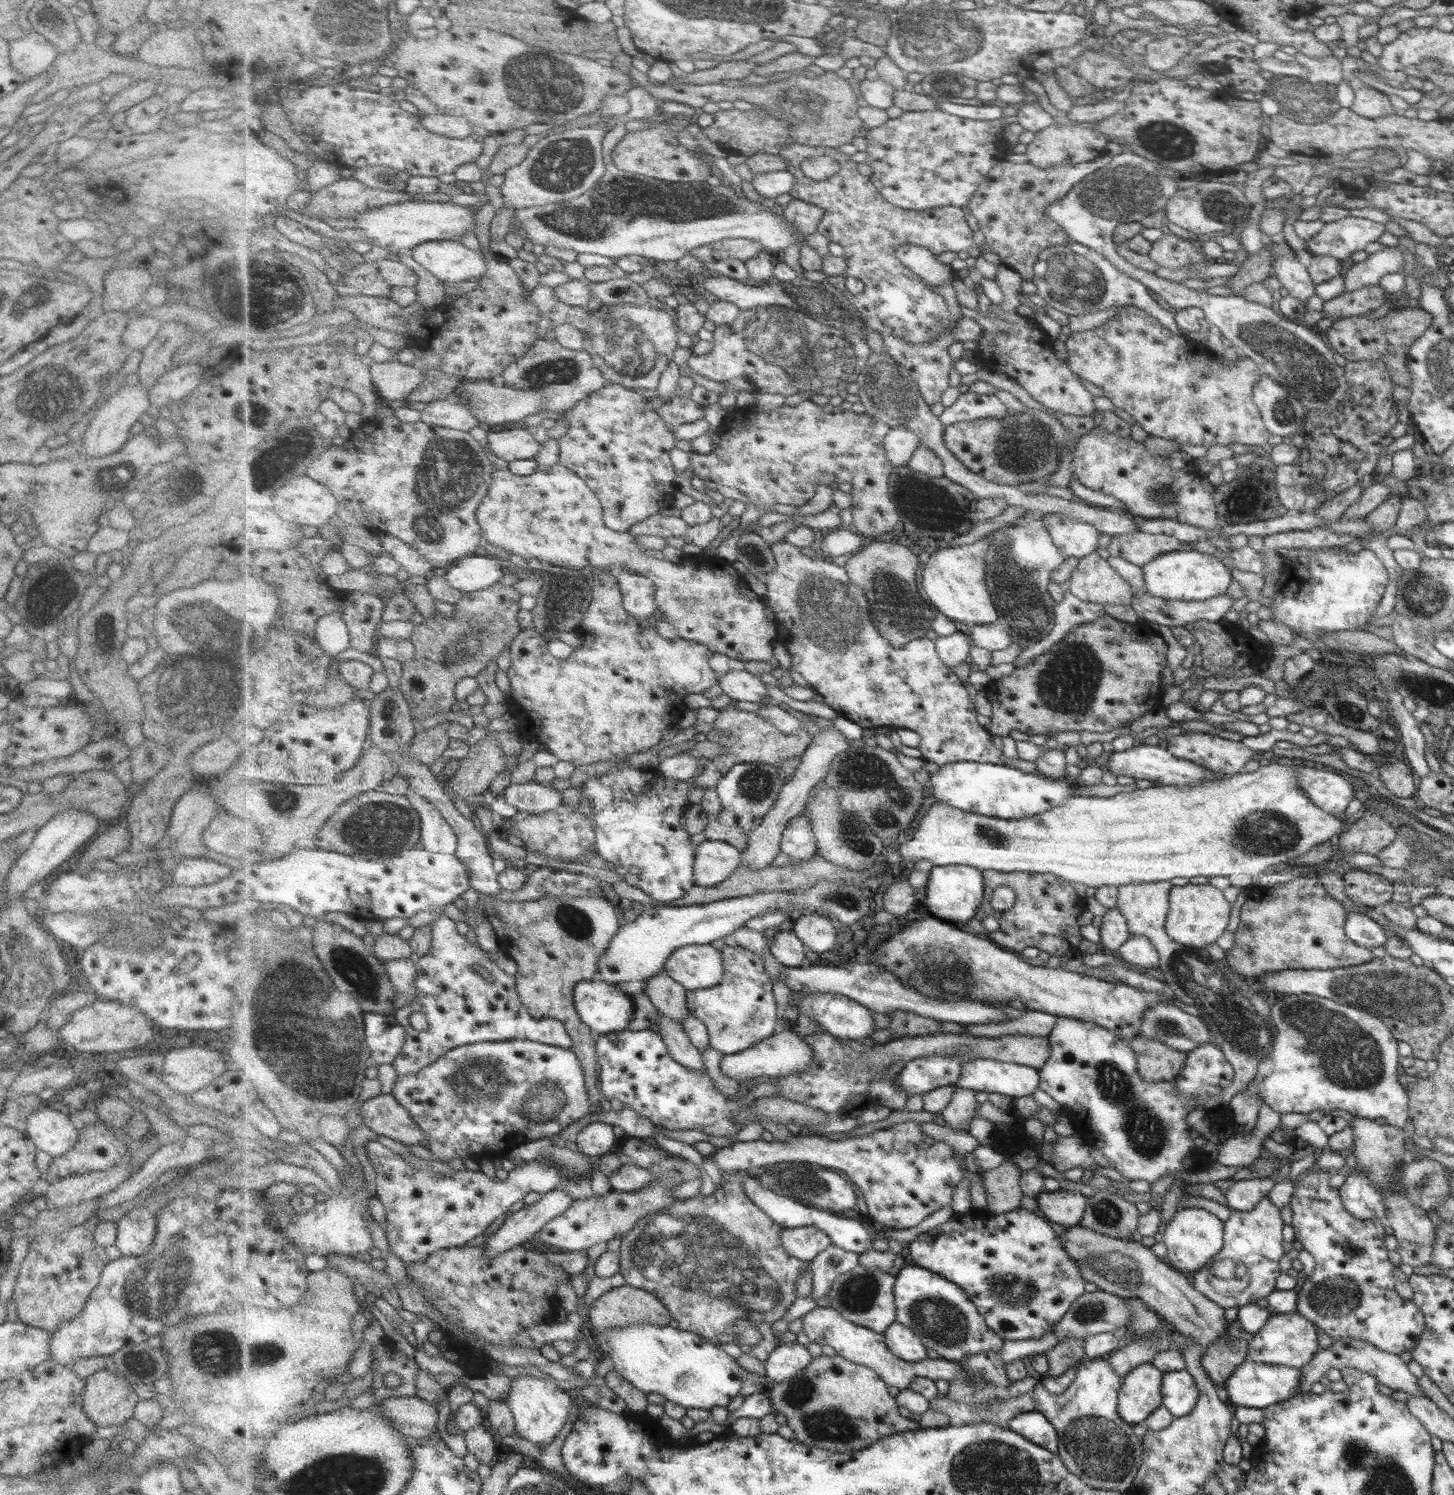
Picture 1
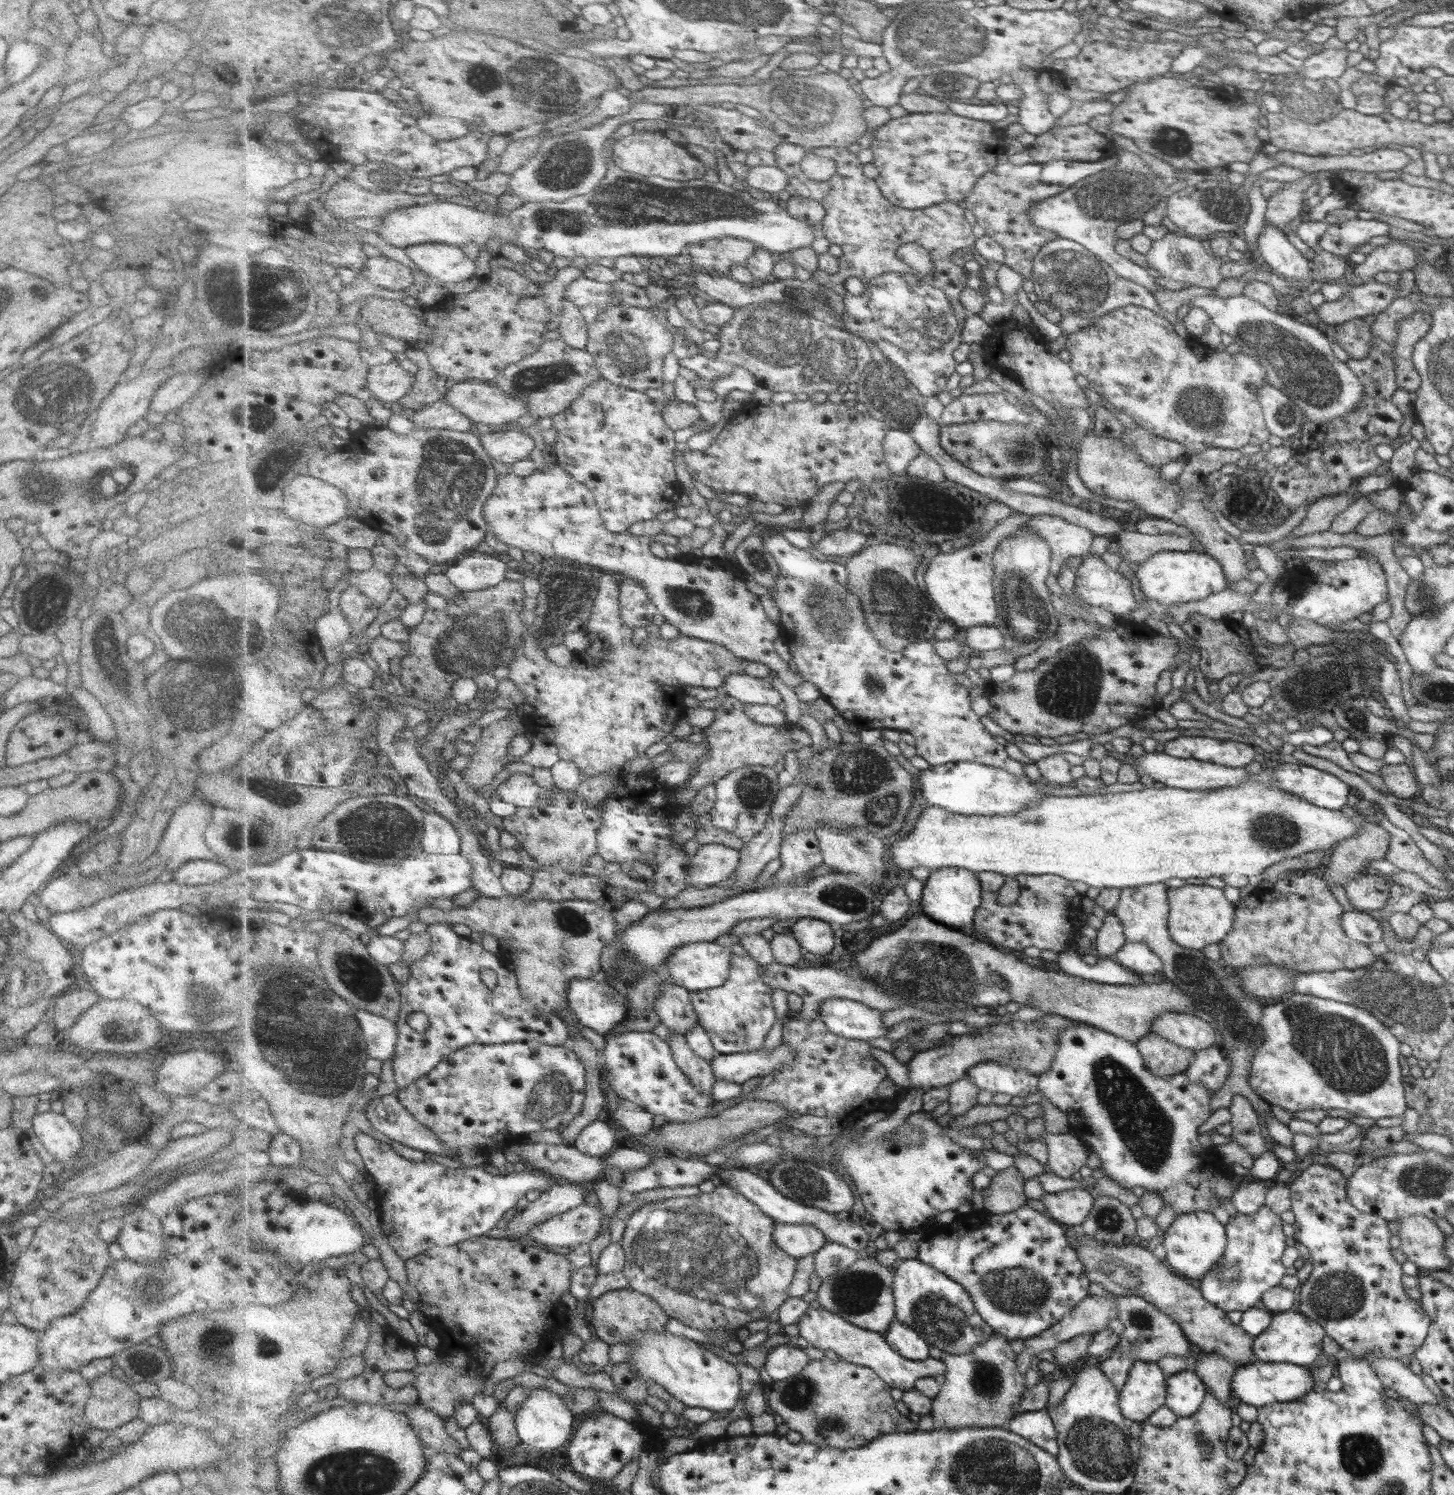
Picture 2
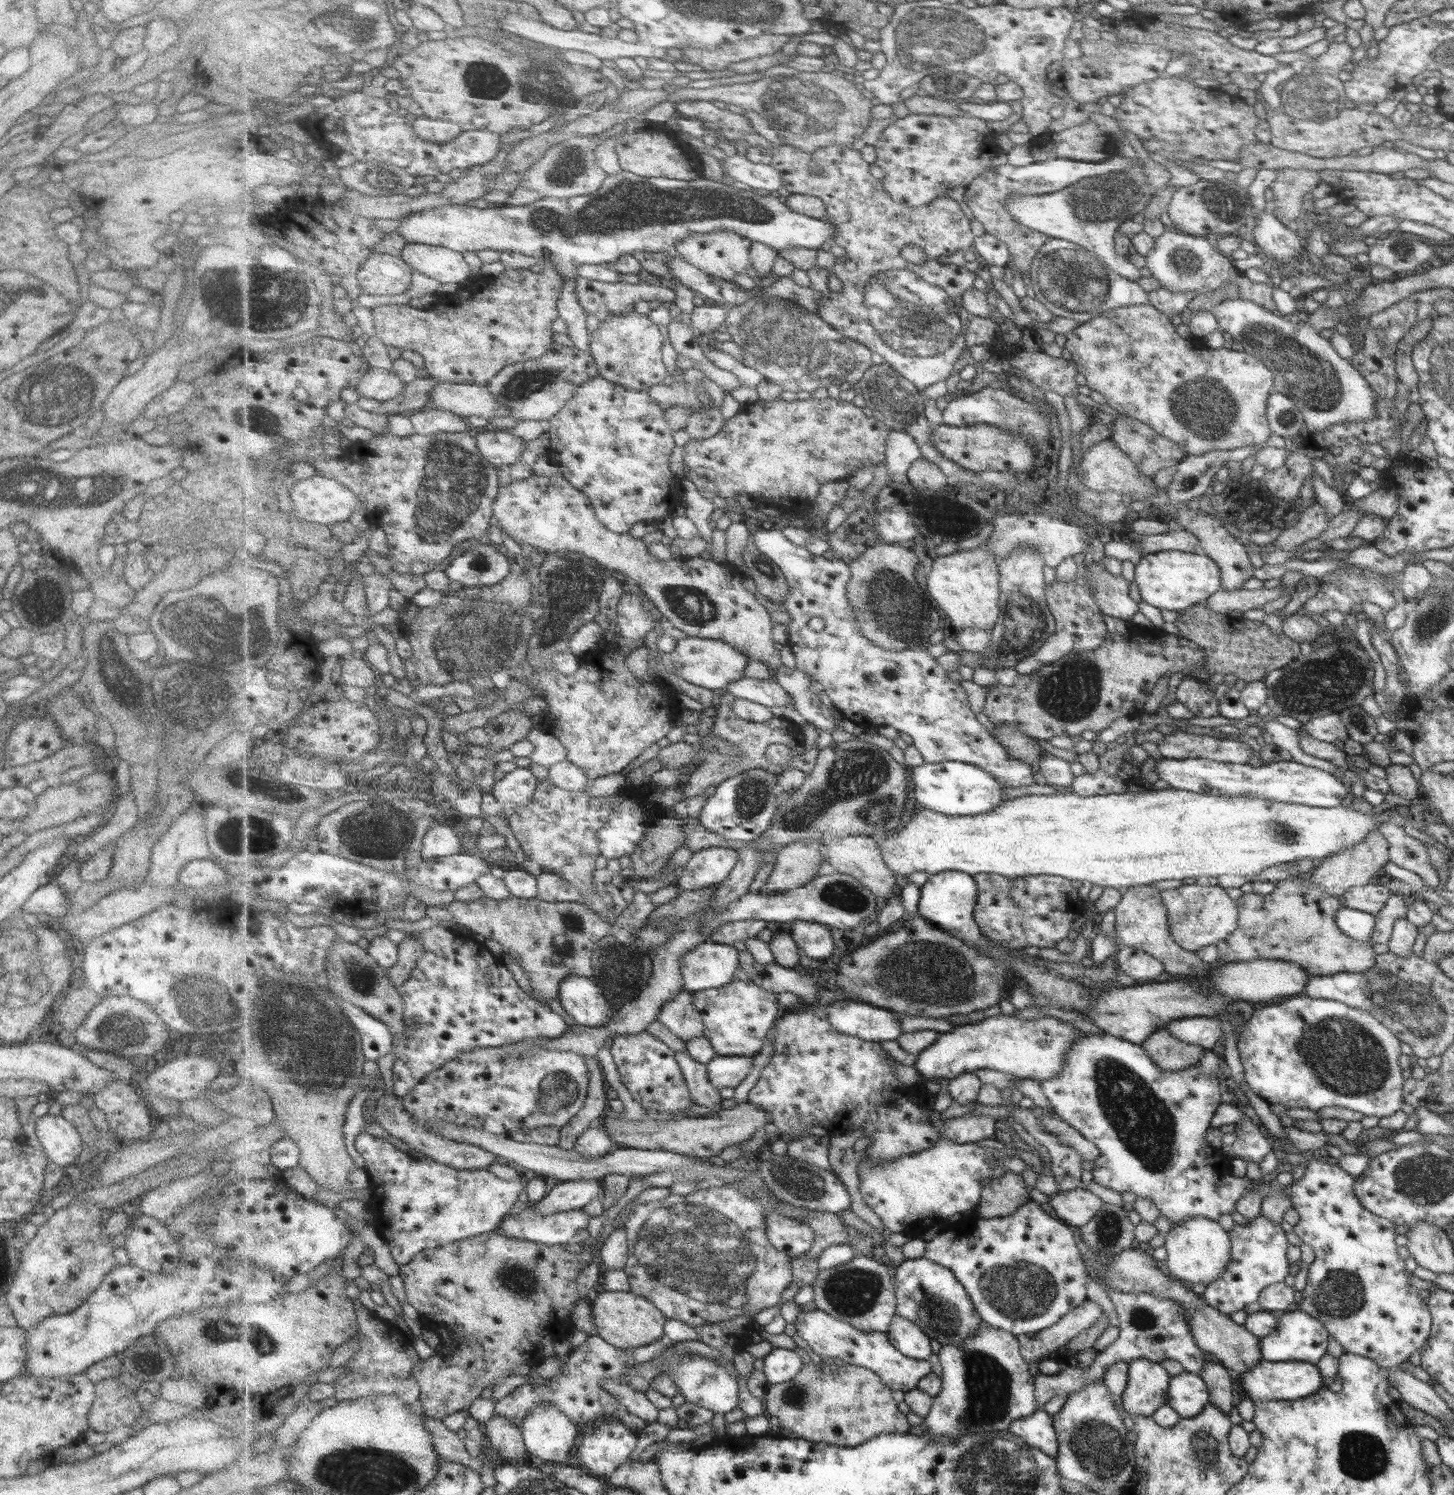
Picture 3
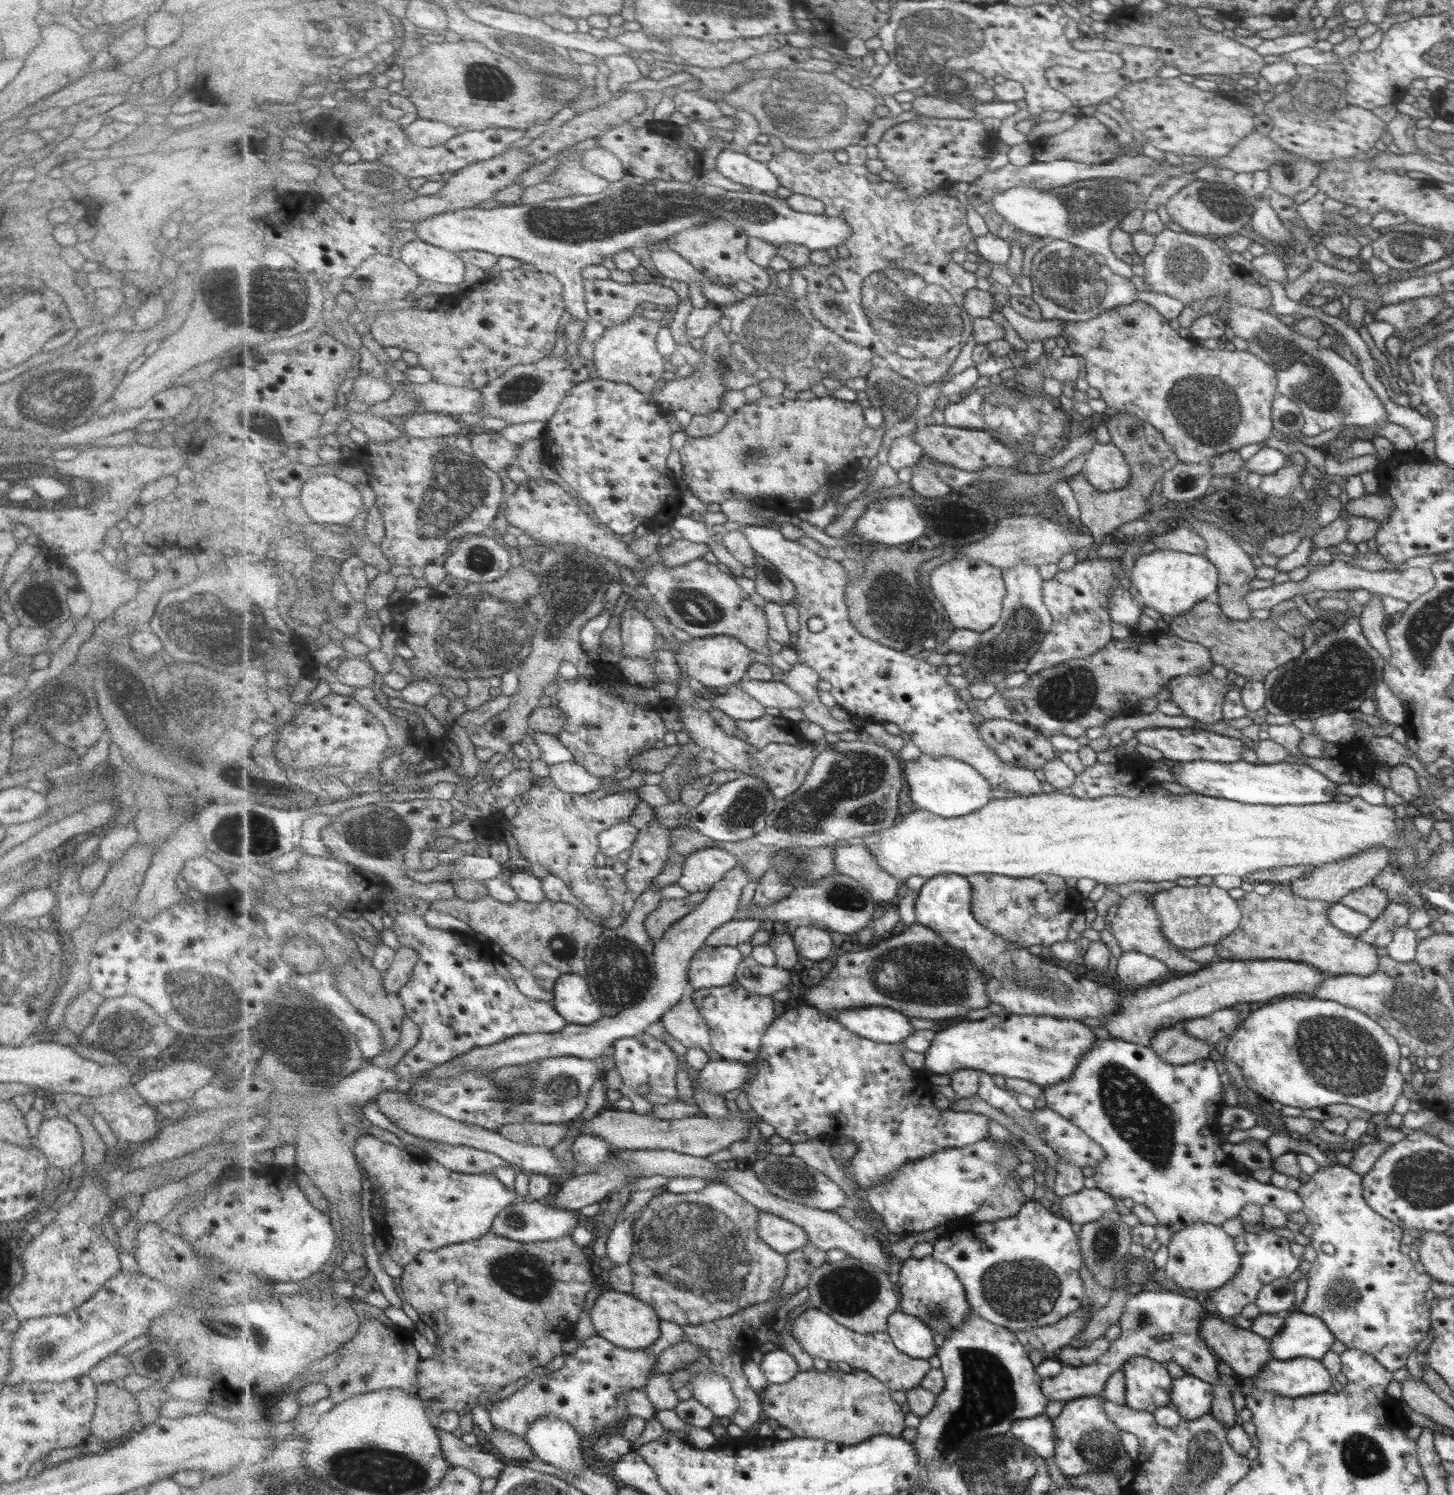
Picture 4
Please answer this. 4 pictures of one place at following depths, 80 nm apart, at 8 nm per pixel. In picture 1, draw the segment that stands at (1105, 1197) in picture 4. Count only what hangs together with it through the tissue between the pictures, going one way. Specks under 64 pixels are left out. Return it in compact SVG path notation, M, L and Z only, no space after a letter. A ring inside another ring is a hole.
M1060 1188L1057 1191L1046 1191L1038 1195L1039 1209L1049 1218L1065 1227L1077 1225L1085 1214L1086 1198L1079 1192Z

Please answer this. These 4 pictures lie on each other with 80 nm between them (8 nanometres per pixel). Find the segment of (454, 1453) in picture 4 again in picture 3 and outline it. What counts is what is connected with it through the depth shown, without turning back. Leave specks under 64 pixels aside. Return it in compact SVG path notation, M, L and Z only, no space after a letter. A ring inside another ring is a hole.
M424 1414L423 1419L426 1425L426 1430L431 1434L432 1440L434 1441L436 1453L438 1453L442 1459L450 1460L450 1462L462 1462L462 1464L466 1464L466 1466L473 1468L473 1470L478 1472L480 1472L481 1468L486 1466L486 1461L489 1461L492 1466L495 1466L490 1460L487 1460L487 1458L484 1458L482 1461L479 1456L474 1456L472 1452L468 1451L464 1439L460 1438L457 1432L450 1430L448 1425L443 1420L437 1419L436 1417L428 1417L427 1414Z

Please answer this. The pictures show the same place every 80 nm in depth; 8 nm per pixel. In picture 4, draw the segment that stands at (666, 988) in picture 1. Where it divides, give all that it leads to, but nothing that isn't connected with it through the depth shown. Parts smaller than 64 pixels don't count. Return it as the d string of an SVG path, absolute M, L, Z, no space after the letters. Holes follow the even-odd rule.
M689 996L664 1016L663 1023L668 1032L688 1049L704 1048L712 1060L723 1059L712 1047L712 1032L708 1020Z

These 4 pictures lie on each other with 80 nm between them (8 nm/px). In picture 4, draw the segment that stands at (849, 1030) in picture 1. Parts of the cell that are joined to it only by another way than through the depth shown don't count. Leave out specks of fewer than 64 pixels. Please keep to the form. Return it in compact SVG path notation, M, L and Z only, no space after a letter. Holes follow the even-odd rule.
M893 1007L856 1008L833 1015L856 1034L884 1044L903 1043L916 1031L914 1020Z

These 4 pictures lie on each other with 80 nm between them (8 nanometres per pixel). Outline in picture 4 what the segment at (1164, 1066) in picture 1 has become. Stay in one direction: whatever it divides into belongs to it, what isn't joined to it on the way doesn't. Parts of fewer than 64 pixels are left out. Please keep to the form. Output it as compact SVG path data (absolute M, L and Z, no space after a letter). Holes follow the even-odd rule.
M1176 1027L1161 1029L1150 1044L1150 1048L1157 1052L1162 1060L1173 1063L1174 1066L1209 1059L1210 1053L1216 1046L1194 1039L1189 1032Z

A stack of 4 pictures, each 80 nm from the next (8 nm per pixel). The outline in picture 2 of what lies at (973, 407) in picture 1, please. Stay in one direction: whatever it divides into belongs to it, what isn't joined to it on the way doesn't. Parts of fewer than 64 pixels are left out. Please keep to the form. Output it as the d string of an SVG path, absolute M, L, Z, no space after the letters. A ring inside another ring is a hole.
M999 393L961 395L945 407L942 424L962 424L979 420L997 420L1007 423L1030 425L1032 418L1022 408L1011 404Z

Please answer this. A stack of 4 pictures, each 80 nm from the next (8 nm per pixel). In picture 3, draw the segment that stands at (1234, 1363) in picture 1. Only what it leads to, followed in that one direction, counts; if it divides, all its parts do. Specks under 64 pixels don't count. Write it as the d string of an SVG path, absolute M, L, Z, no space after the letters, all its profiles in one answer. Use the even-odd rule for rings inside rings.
M1210 1358L1199 1372L1209 1387L1210 1401L1222 1412L1230 1414L1234 1405L1232 1397L1232 1378L1228 1369L1216 1359Z

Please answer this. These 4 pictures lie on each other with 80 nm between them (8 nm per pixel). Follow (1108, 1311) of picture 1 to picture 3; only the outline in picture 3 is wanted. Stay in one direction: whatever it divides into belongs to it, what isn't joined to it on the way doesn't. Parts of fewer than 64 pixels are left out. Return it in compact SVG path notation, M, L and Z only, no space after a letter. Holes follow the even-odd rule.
M1083 1302L1078 1308L1069 1310L1056 1325L1038 1333L1023 1334L1021 1351L1028 1364L1043 1361L1055 1350L1065 1349L1067 1344L1078 1334L1097 1324L1104 1313L1098 1303Z

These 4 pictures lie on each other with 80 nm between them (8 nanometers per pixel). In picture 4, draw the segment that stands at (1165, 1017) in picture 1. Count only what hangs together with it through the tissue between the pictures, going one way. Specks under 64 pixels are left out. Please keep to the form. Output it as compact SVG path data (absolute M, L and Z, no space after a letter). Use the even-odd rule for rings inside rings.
M1312 997L1312 1000L1298 1000L1298 998L1290 998L1290 1000L1282 1000L1282 1002L1278 1002L1278 1004L1272 1004L1272 1006L1262 1006L1262 1008L1254 1010L1250 1016L1238 1016L1238 1018L1236 1018L1236 1014L1234 1014L1232 1010L1226 1008L1218 1010L1214 1015L1208 1017L1182 1021L1176 1028L1186 1030L1190 1036L1194 1036L1194 1039L1219 1045L1225 1062L1234 1062L1242 1071L1248 1088L1266 1099L1269 1103L1278 1101L1284 1106L1294 1106L1302 1109L1302 1111L1328 1106L1329 1104L1347 1104L1349 1108L1358 1108L1370 1112L1370 1114L1373 1115L1393 1113L1394 1104L1396 1104L1396 1100L1398 1100L1402 1088L1405 1088L1404 1082L1409 1081L1404 1080L1402 1074L1411 1076L1417 1069L1416 1066L1411 1064L1408 1058L1402 1058L1402 1060L1400 1060L1400 1046L1398 1046L1398 1042L1396 1042L1380 1024L1370 1019L1368 1015L1362 1014L1361 1011L1354 1010L1353 1007L1346 1007L1342 1003L1333 1002L1329 999L1316 999Z

